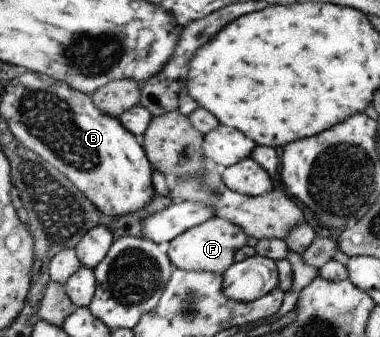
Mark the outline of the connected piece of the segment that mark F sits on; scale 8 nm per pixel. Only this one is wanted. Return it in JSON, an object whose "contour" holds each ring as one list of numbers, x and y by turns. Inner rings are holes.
{"contour":[[211,218,201,225,183,231,183,233,168,241,169,248,166,256,174,268,183,271,206,271,221,276,234,262,235,253,246,246,246,241,247,235,243,229,239,229,239,226,233,225,227,219]]}

